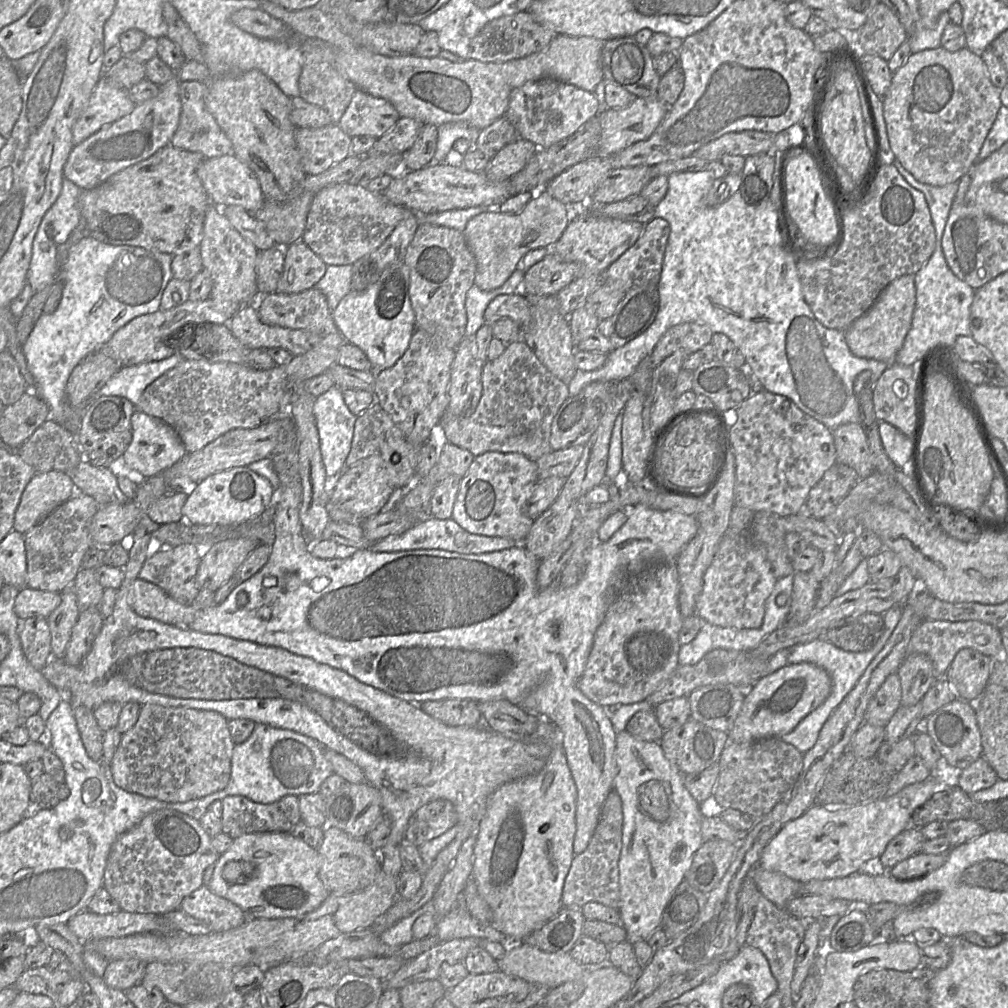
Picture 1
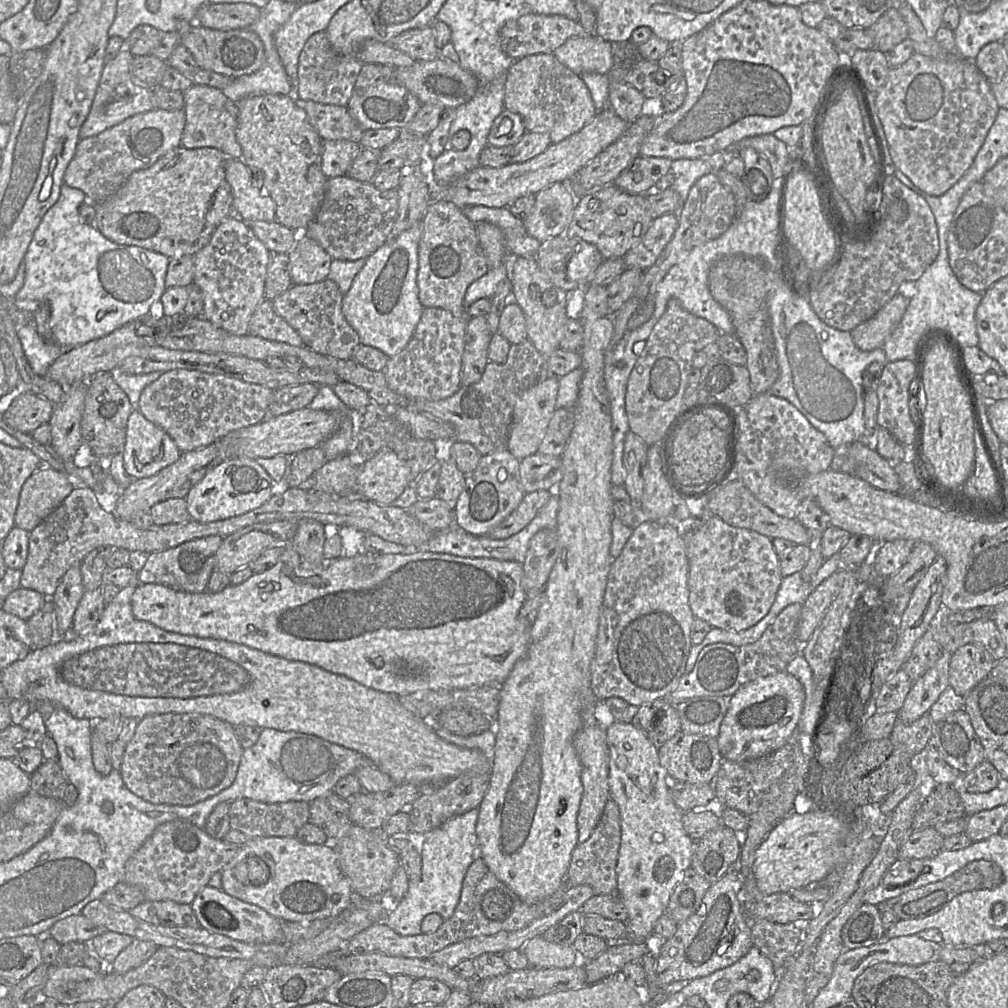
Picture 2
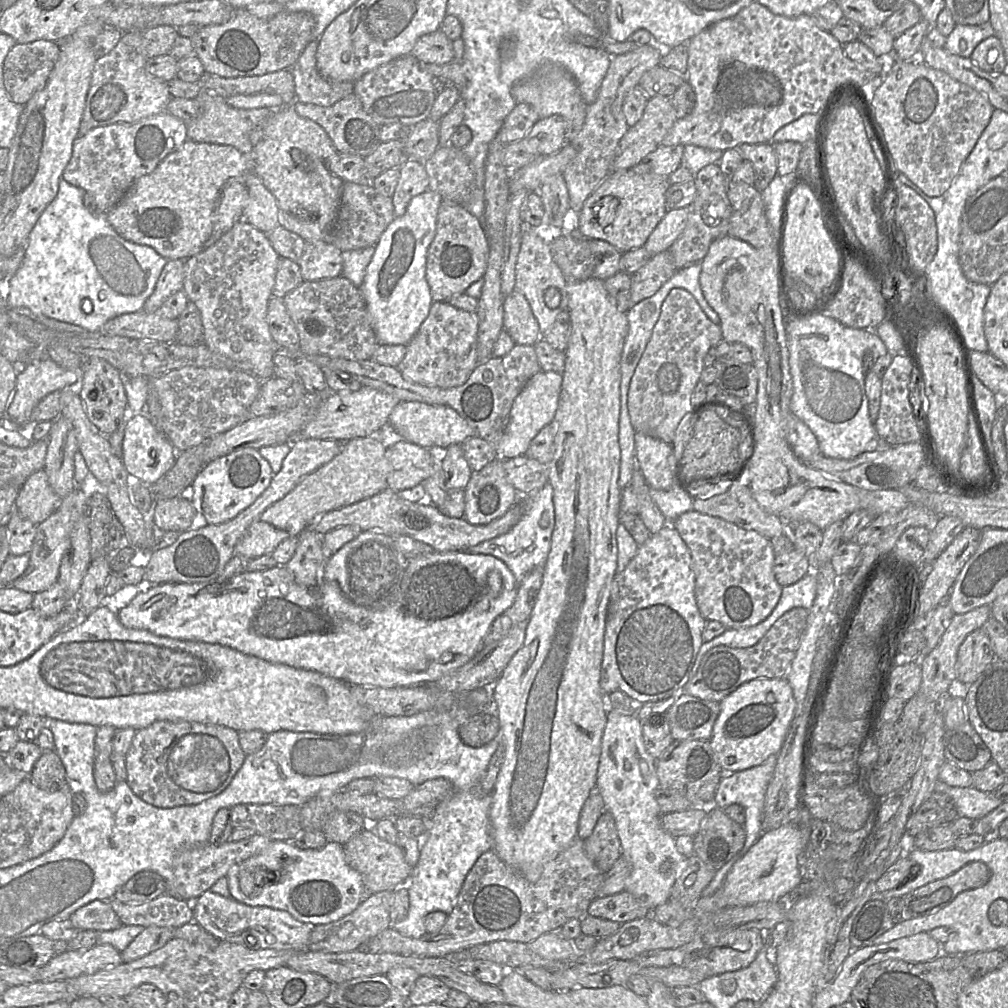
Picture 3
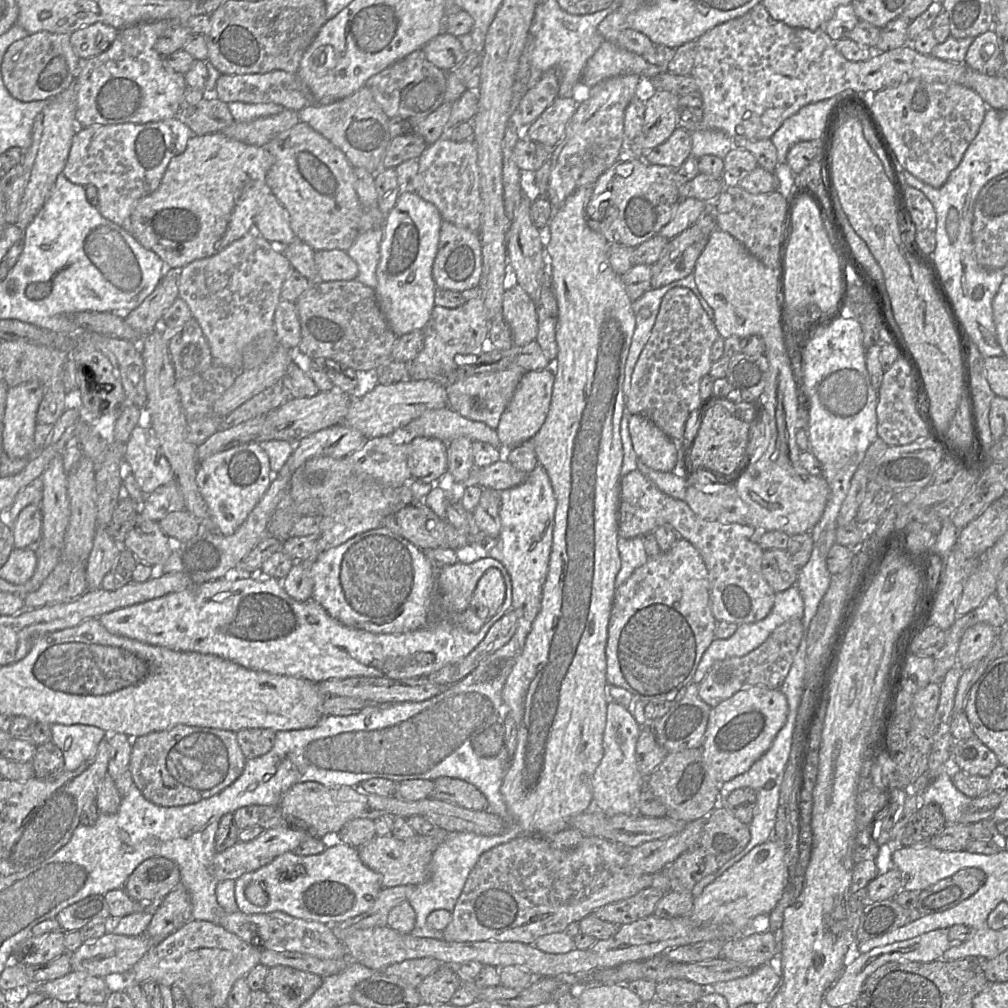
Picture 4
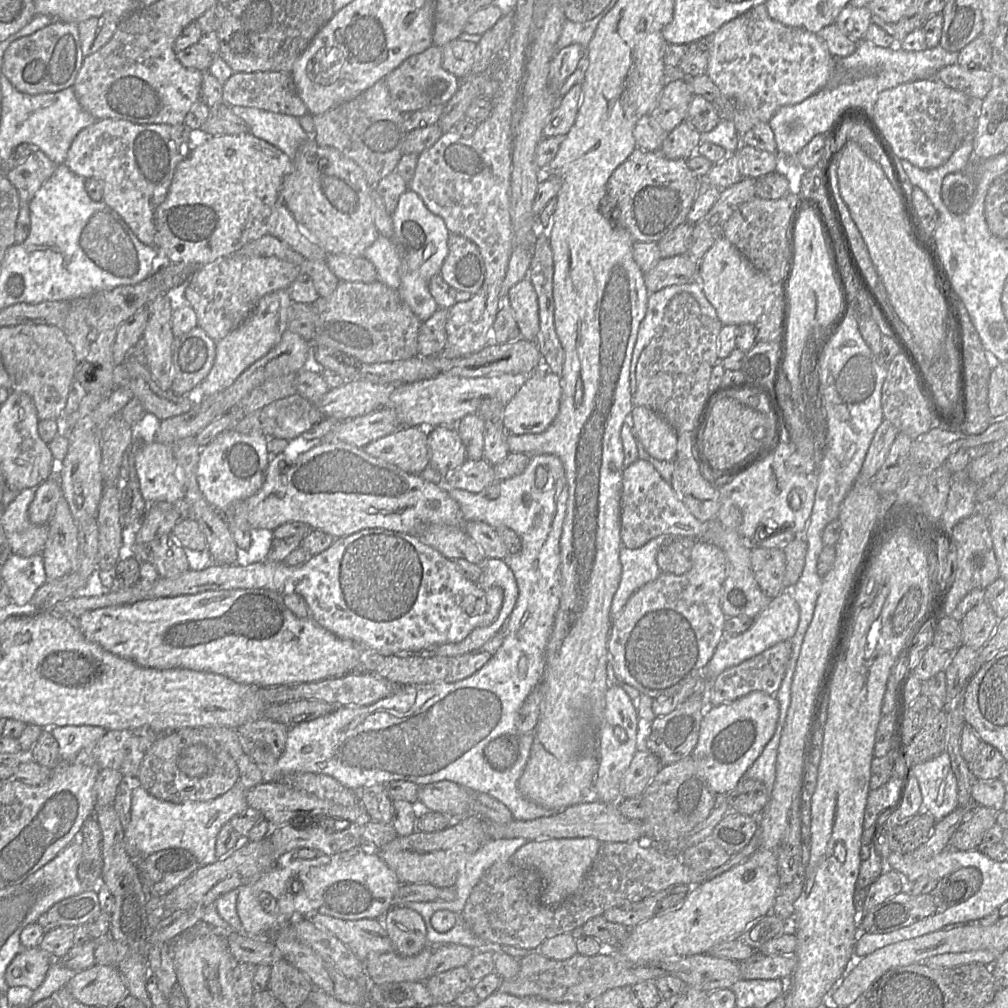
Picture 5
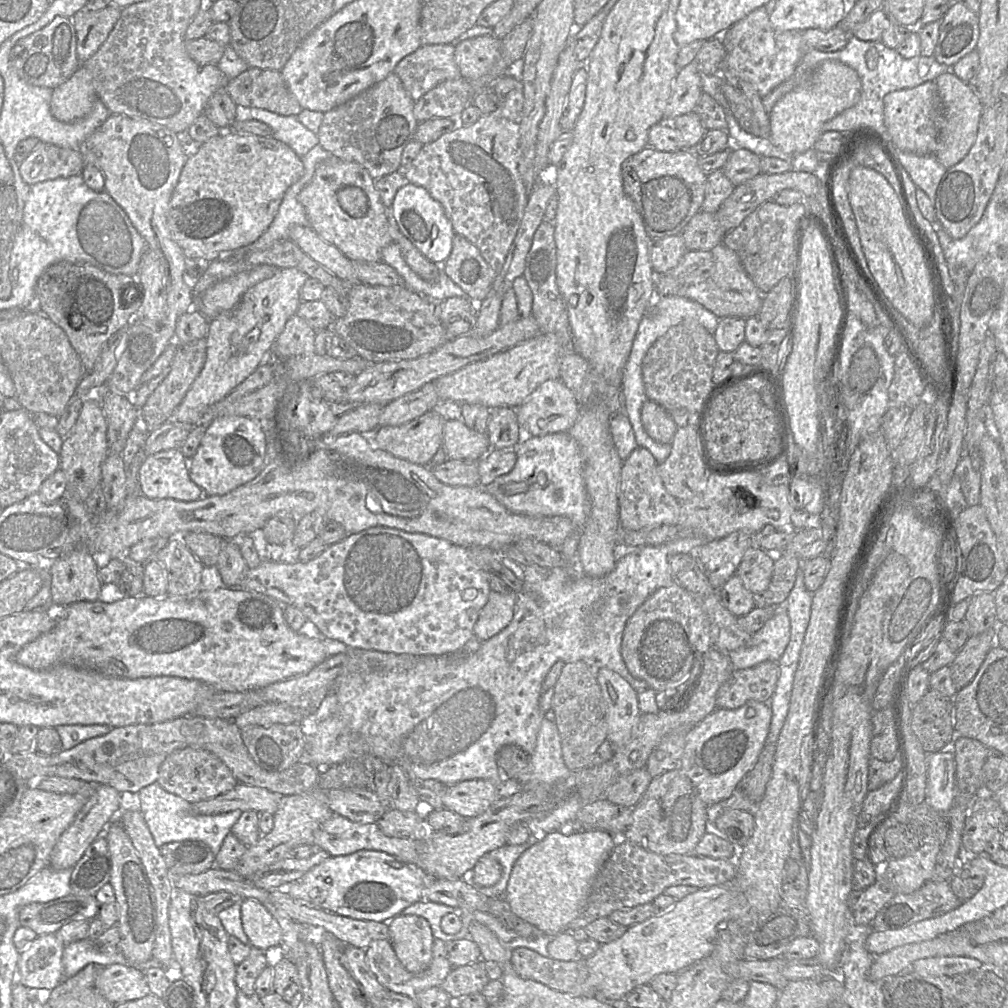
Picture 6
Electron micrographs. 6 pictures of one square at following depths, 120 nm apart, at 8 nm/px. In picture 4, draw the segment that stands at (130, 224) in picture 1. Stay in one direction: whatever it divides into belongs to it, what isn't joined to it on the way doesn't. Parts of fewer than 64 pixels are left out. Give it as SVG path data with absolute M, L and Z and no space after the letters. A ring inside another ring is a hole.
M221 132L203 136L194 135L188 140L185 151L171 159L159 187L151 194L140 199L135 205L131 214L130 233L142 246L155 252L170 269L180 270L194 260L210 257L222 251L235 240L238 240L254 230L255 218L264 204L264 197L271 192L270 188L266 184L266 175L274 162L275 160L273 155L264 147L249 145L231 139Z

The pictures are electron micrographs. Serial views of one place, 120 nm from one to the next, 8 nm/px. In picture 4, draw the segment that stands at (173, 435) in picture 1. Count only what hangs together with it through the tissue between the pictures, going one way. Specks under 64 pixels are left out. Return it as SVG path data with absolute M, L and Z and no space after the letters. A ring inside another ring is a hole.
M136 426L125 448L124 462L148 496L158 487L175 480L168 459L161 451L153 430Z

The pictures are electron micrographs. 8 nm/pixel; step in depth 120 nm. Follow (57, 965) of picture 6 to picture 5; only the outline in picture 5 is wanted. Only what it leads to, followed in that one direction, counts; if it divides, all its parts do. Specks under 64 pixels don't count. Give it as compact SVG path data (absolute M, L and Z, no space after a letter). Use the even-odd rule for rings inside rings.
M38 946L22 948L8 965L5 981L9 987L25 986L34 991L44 981L53 960Z

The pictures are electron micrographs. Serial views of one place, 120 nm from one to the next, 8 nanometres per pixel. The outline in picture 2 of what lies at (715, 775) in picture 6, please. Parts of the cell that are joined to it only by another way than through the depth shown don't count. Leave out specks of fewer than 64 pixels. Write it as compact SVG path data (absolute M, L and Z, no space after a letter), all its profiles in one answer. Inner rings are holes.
M785 670L741 686L730 697L728 711L716 738L723 759L742 762L760 758L794 740L804 701L802 684Z

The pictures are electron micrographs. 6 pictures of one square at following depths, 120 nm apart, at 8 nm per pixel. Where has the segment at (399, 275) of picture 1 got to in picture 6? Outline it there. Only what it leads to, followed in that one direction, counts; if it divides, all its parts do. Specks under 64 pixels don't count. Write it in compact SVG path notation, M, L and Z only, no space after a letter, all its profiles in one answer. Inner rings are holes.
M408 182L396 192L391 214L400 232L430 261L442 265L449 257L456 234L443 206L421 186Z

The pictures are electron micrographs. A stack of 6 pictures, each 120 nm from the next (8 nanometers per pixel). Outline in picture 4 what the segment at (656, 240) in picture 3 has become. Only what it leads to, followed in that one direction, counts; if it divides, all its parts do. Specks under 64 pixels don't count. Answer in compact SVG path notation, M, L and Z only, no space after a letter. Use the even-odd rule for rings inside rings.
M695 198L680 200L671 220L661 228L658 235L673 239L697 221L706 205L706 202Z

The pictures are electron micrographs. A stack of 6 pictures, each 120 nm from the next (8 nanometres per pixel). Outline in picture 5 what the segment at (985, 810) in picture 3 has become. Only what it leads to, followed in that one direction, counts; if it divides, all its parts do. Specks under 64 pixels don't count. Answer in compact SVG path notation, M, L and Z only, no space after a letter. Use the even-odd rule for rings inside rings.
M946 751L912 767L911 773L917 778L922 794L919 812L929 812L940 821L958 807L957 779Z

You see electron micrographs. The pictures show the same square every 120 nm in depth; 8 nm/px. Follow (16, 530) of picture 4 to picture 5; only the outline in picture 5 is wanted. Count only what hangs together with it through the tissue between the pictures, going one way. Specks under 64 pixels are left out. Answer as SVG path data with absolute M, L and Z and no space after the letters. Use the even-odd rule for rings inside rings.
M52 476L39 484L28 508L28 517L36 525L47 524L56 503L62 497L60 483Z

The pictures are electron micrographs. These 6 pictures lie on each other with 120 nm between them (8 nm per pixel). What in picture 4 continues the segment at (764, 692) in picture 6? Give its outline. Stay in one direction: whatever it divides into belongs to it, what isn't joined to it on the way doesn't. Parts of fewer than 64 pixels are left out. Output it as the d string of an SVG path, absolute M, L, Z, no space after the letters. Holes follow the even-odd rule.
M792 619L778 626L763 644L747 655L715 662L697 685L699 697L713 708L744 688L762 685L768 689L780 689L790 671L802 635L802 620Z

